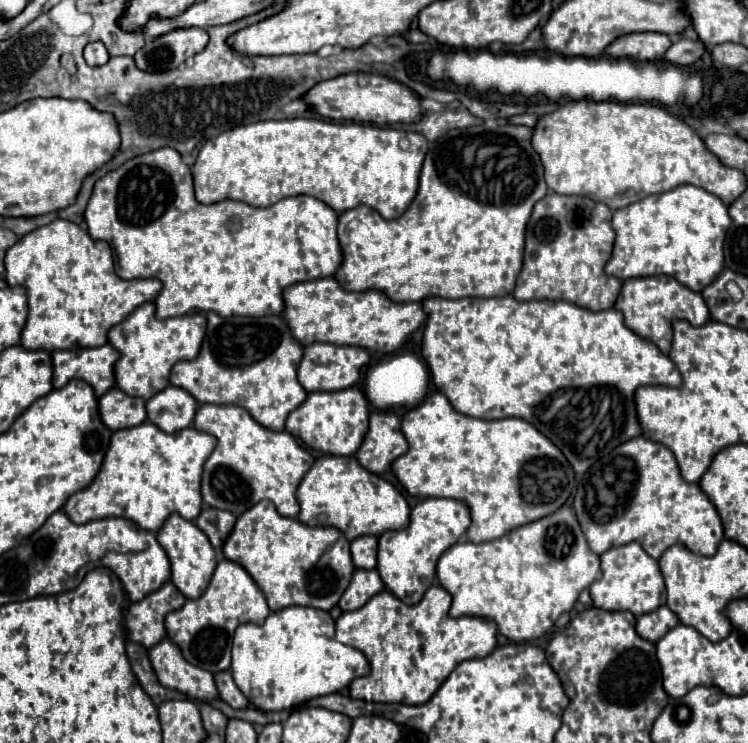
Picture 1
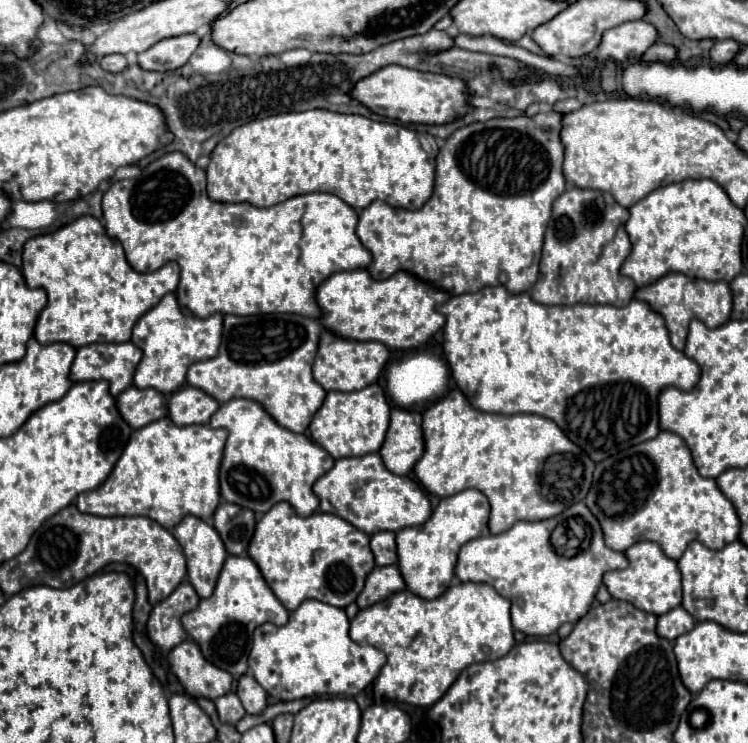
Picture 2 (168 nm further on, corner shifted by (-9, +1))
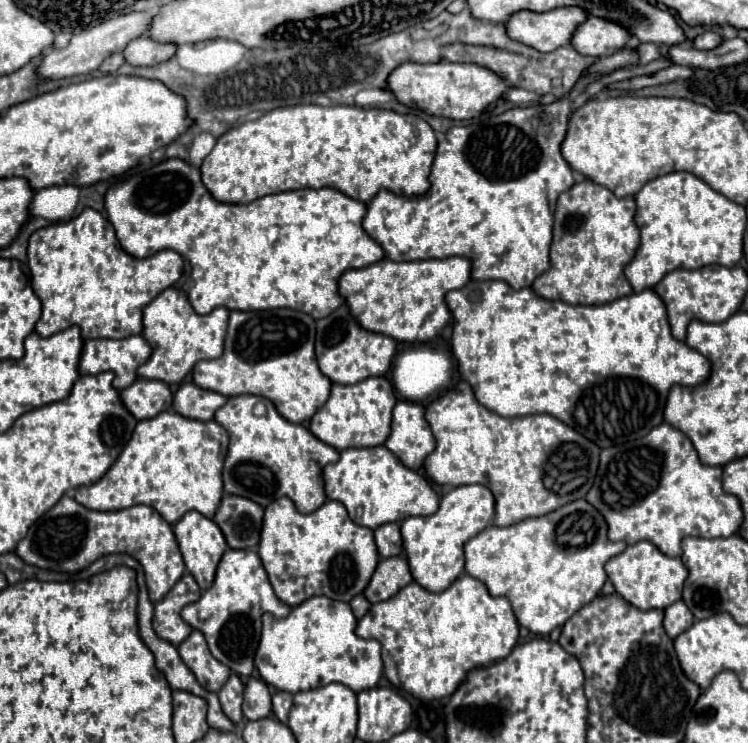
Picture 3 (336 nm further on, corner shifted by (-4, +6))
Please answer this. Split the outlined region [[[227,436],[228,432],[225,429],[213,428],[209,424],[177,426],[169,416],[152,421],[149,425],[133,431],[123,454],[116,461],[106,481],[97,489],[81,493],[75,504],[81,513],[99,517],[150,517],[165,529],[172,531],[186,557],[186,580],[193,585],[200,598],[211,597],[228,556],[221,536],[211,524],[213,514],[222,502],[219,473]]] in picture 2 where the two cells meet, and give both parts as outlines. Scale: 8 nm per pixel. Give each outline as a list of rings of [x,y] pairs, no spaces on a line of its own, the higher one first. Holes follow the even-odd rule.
[[[169,416],[152,421],[149,425],[133,431],[123,454],[116,461],[106,481],[97,489],[81,493],[76,498],[75,504],[81,513],[99,517],[150,517],[169,531],[172,531],[187,515],[211,523],[217,506],[222,502],[219,473],[227,436],[228,432],[225,429],[213,428],[209,424],[177,426]]]
[[[187,515],[187,517],[183,518],[172,530],[172,534],[179,542],[179,546],[181,546],[181,550],[186,557],[186,580],[193,585],[200,598],[211,597],[217,584],[217,578],[221,573],[221,568],[223,568],[228,556],[221,536],[211,523],[199,519],[199,517],[193,517],[193,515]]]

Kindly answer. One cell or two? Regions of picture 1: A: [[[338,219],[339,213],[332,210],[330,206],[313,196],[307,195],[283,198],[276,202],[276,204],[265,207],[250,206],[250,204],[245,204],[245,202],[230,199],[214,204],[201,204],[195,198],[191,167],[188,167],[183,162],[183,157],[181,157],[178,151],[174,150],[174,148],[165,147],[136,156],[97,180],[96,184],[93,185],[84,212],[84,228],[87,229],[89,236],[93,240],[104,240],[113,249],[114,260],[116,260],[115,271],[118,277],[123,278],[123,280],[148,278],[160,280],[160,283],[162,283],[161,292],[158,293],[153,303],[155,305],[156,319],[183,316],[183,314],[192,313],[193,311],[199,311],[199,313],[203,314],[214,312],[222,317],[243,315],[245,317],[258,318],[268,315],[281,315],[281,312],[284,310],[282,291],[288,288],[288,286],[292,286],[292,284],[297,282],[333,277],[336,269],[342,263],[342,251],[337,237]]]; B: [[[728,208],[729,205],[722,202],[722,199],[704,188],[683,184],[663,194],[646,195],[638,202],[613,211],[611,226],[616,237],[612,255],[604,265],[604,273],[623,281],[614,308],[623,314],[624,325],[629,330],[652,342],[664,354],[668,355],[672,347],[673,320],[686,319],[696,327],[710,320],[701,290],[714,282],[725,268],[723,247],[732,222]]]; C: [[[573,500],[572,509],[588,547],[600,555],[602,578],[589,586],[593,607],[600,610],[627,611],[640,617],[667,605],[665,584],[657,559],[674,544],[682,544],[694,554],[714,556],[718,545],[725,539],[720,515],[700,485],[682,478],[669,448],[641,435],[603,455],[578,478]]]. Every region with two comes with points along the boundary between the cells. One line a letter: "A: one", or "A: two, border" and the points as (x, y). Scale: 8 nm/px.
A: one
B: two, border (623, 281), (628, 277), (664, 274), (671, 275), (694, 291), (700, 292)
C: two, border (600, 555), (610, 547), (635, 541), (656, 559)

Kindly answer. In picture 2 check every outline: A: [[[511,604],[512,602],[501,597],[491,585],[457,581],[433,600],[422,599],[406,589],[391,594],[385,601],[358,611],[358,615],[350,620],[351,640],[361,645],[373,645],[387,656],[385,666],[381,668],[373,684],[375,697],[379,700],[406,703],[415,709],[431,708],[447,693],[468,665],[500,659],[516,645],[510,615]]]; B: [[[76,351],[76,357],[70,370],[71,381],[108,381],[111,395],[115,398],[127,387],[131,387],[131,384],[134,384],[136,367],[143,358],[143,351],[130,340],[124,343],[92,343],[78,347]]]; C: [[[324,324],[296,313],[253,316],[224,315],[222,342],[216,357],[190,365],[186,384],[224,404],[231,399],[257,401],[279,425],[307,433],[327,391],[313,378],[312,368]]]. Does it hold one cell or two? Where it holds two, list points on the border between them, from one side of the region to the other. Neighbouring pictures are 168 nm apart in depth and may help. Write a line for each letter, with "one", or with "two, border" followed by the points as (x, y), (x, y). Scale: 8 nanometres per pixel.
A: one
B: one
C: one

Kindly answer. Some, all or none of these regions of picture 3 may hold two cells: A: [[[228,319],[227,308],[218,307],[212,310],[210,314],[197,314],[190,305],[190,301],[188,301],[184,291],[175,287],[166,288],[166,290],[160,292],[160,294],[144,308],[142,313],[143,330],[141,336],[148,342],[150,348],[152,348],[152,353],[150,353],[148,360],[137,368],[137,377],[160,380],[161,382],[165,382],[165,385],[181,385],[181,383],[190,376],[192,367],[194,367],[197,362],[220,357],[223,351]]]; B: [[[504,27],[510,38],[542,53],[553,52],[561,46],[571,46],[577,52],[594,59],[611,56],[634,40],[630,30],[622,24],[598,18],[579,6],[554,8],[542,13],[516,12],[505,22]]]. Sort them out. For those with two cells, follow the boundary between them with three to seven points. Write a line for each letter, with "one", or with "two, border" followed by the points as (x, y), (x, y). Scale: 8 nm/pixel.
A: one
B: two, border (590, 14), (575, 30), (570, 40), (570, 45)

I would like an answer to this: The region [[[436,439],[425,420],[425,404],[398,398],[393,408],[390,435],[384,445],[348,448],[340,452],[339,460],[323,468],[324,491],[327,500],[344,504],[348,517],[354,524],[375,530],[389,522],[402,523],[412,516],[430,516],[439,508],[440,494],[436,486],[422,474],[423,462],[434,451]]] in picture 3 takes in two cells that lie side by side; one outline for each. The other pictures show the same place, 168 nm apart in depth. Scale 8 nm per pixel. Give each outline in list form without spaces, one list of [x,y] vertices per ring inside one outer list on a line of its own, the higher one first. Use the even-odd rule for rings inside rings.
[[[398,398],[393,408],[390,435],[384,445],[402,465],[422,472],[426,456],[436,446],[436,439],[425,420],[425,404]]]
[[[385,445],[343,450],[343,452],[340,452],[338,461],[327,464],[323,468],[323,480],[327,500],[344,504],[348,517],[354,524],[371,530],[375,530],[382,524],[388,524],[389,522],[400,524],[406,518],[412,516],[430,516],[436,513],[439,508],[440,494],[438,492],[436,496],[436,492],[434,492],[434,489],[437,490],[436,486],[422,472],[414,471],[402,465],[401,461],[398,461],[398,457],[394,456]]]

